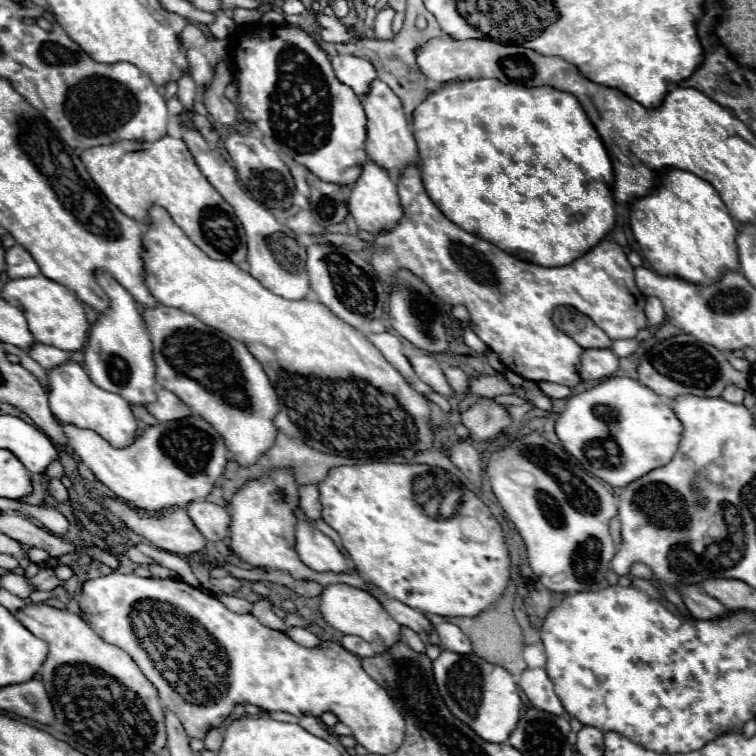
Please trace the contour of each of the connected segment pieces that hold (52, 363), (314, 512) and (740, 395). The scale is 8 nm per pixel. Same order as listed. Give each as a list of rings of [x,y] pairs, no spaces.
[[[34,343],[30,349],[28,349],[28,355],[38,361],[44,369],[50,369],[50,367],[56,367],[64,361],[68,361],[68,353],[58,349],[58,347],[52,347],[52,345],[44,345],[44,343]]]
[[[298,485],[298,497],[300,497],[302,511],[312,521],[316,521],[320,517],[320,511],[322,511],[322,505],[318,499],[318,487],[316,485]]]
[[[728,385],[728,387],[724,389],[722,397],[724,397],[726,401],[730,401],[730,403],[742,403],[742,399],[744,399],[744,389],[740,389],[740,387],[736,387],[736,385]]]

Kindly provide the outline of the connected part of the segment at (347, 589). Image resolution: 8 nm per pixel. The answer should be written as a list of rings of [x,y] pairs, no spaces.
[[[334,583],[334,585],[326,585],[320,597],[322,597],[320,613],[324,621],[336,631],[344,635],[358,635],[370,643],[380,643],[386,647],[390,647],[390,643],[396,643],[400,639],[400,625],[394,619],[390,619],[390,615],[386,615],[384,607],[368,591],[344,583]]]

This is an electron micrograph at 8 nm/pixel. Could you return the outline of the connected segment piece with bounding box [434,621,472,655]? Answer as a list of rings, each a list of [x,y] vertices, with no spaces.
[[[446,621],[446,623],[436,625],[434,629],[436,629],[438,637],[440,637],[440,643],[442,643],[446,649],[450,649],[450,651],[454,651],[454,653],[460,653],[460,655],[472,651],[470,639],[468,639],[468,637],[462,633],[462,629],[456,627],[454,623],[448,623],[448,621]]]

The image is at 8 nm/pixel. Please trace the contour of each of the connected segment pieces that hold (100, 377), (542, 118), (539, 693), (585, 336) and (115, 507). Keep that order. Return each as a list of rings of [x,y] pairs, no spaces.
[[[94,273],[98,285],[110,299],[110,305],[96,315],[96,321],[90,329],[90,339],[84,349],[86,371],[98,387],[122,395],[130,403],[146,405],[156,395],[156,379],[154,379],[154,361],[152,361],[152,343],[150,335],[144,327],[140,311],[136,307],[134,297],[108,273]]]
[[[472,79],[472,81],[450,81],[444,83],[438,91],[430,93],[414,111],[414,137],[418,143],[418,153],[420,153],[420,171],[422,171],[422,181],[424,187],[430,195],[430,199],[434,199],[434,203],[438,203],[438,209],[454,223],[458,223],[458,227],[462,227],[464,231],[470,231],[490,243],[494,243],[496,247],[502,247],[502,251],[522,259],[522,261],[530,261],[542,267],[560,267],[560,265],[568,265],[574,259],[578,259],[580,255],[584,255],[590,247],[594,247],[598,241],[602,241],[602,237],[606,237],[616,223],[616,201],[614,201],[614,173],[610,179],[610,157],[608,151],[598,135],[598,131],[594,129],[592,121],[588,119],[586,111],[582,109],[580,101],[566,93],[566,91],[558,91],[554,87],[522,87],[522,85],[510,85],[510,83],[502,83],[498,79]]]
[[[526,669],[520,675],[518,685],[536,709],[552,713],[552,715],[564,715],[564,707],[562,707],[558,695],[554,693],[554,685],[548,679],[544,669]]]
[[[558,307],[554,311],[552,321],[560,331],[564,331],[584,349],[598,349],[612,345],[612,339],[608,339],[606,333],[590,317],[576,311],[574,307]]]
[[[102,497],[100,499],[102,507],[112,513],[114,517],[118,517],[130,531],[138,533],[140,537],[148,539],[154,547],[160,547],[164,551],[170,551],[170,553],[176,553],[176,555],[190,555],[190,553],[202,553],[204,551],[204,545],[206,545],[206,539],[202,537],[202,533],[194,527],[192,519],[188,517],[186,509],[172,509],[172,511],[166,511],[166,513],[160,513],[160,515],[140,515],[136,509],[128,507],[128,503],[120,501],[120,499],[114,499],[114,497]]]

